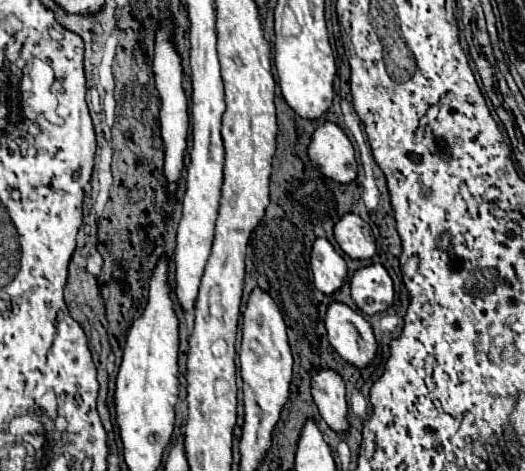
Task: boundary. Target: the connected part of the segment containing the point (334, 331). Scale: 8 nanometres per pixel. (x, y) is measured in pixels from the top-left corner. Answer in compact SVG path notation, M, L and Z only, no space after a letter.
M330 303L326 311L326 335L342 359L366 367L376 355L376 339L370 323L344 303Z

